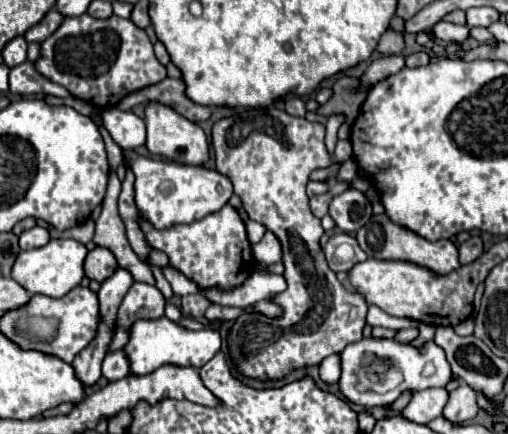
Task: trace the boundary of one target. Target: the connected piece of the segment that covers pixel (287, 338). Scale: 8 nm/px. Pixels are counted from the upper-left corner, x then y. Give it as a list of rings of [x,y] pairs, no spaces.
[[[259,107],[235,113],[231,117],[223,117],[215,121],[211,129],[211,145],[215,153],[215,167],[219,173],[231,179],[235,195],[241,197],[243,209],[249,219],[263,223],[269,231],[277,235],[283,245],[283,263],[287,279],[287,291],[277,293],[273,303],[283,307],[281,319],[267,319],[263,315],[241,315],[233,321],[229,333],[229,353],[241,375],[259,377],[259,379],[281,379],[295,367],[319,365],[327,355],[341,353],[349,343],[357,343],[363,339],[367,303],[359,293],[351,293],[345,285],[341,285],[335,273],[327,267],[325,255],[319,247],[319,239],[325,233],[321,221],[309,211],[309,199],[305,195],[305,185],[309,181],[311,171],[325,169],[333,165],[333,159],[323,143],[325,125],[319,121],[309,121],[305,117],[293,117],[275,107]]]

